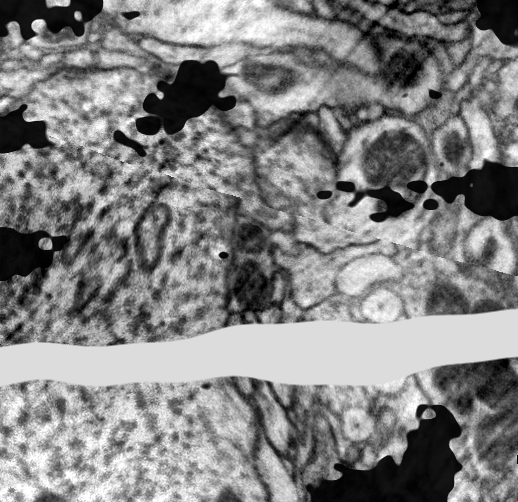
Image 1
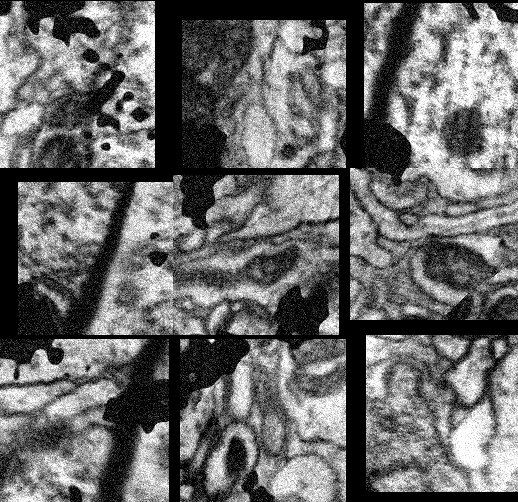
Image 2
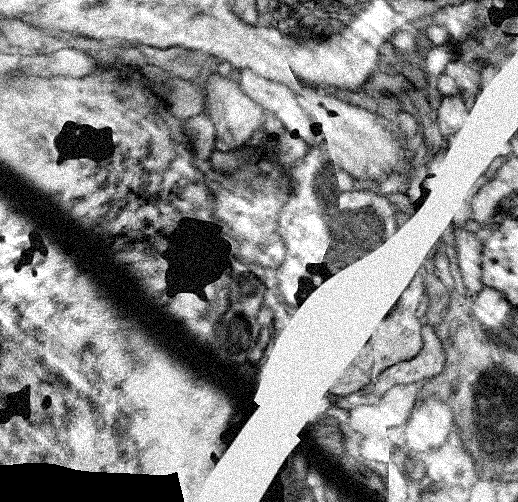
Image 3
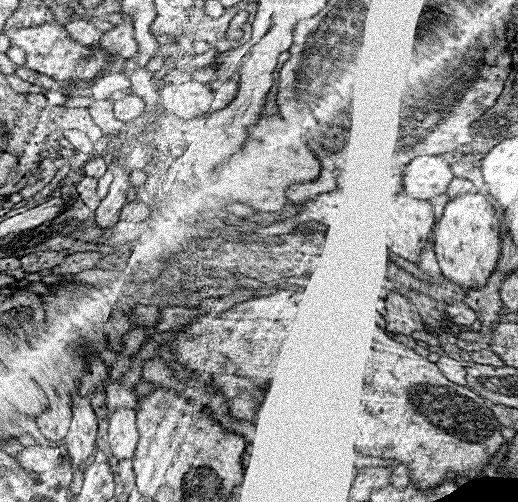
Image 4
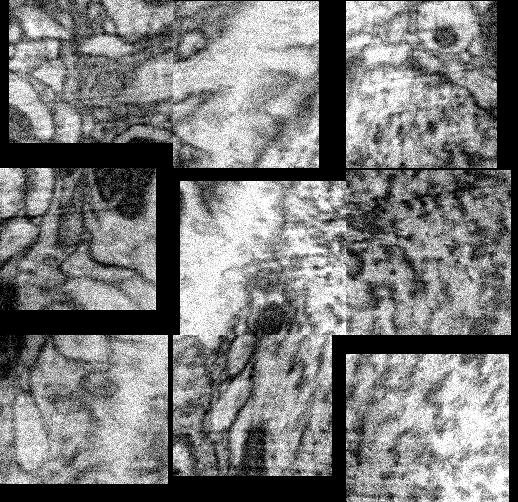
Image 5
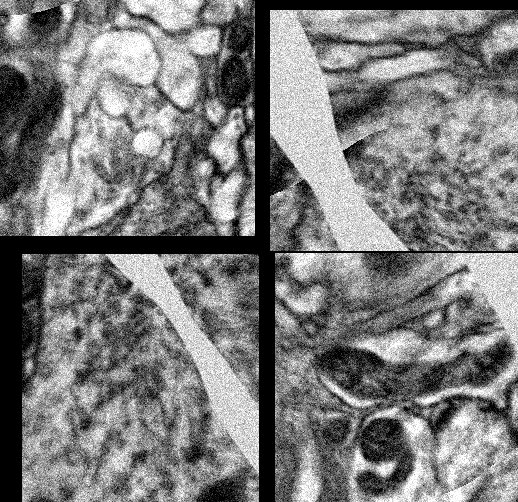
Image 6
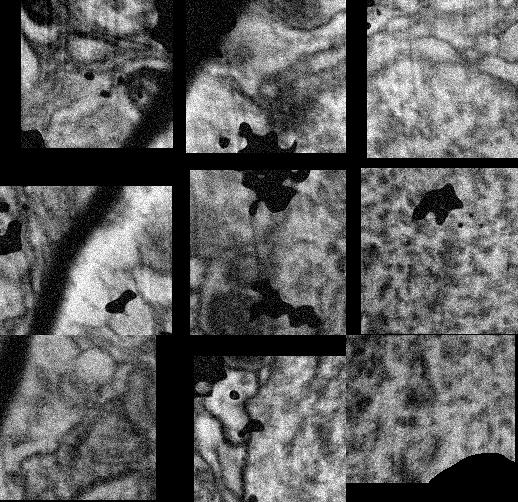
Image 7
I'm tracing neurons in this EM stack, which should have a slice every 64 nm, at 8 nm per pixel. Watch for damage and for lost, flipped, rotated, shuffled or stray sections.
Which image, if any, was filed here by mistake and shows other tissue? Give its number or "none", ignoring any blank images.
4

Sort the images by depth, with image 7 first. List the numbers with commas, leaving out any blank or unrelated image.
7, 6, 2, 1, 5, 3

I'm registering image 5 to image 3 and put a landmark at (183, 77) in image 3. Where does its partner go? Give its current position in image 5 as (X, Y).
(284, 78)

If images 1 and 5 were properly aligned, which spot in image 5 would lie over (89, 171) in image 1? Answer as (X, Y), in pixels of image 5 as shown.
(408, 209)

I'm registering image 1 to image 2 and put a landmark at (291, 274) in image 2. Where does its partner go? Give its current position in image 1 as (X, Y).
(243, 88)

